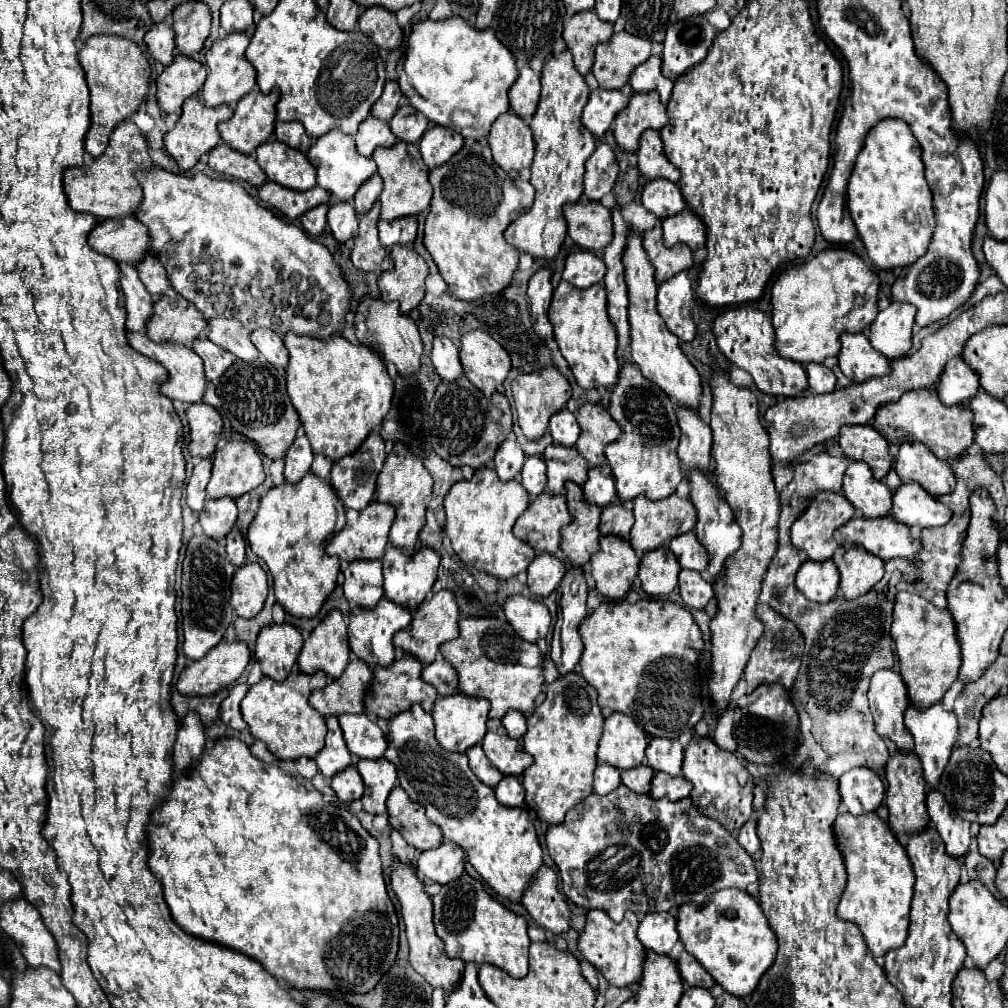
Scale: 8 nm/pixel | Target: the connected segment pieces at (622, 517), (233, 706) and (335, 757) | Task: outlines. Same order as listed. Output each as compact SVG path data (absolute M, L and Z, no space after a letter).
M609 503L601 509L599 531L601 535L621 535L627 537L633 525L633 511L621 503Z
M235 685L231 689L231 693L221 703L221 719L223 719L223 723L227 723L233 729L245 729L247 727L243 723L241 711L239 711L239 703L247 695L247 691L249 691L249 685Z
M329 717L327 719L327 739L325 739L325 747L319 751L319 755L315 757L319 771L325 777L333 777L339 771L343 771L345 767L353 765L353 755L349 753L349 749L345 747L345 739L343 739L343 731L337 723L337 717Z

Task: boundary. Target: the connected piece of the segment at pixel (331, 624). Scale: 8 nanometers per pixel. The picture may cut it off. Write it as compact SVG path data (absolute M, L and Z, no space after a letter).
M333 609L305 641L299 655L299 671L317 673L323 671L337 679L349 663L349 643L347 643L347 621L341 611Z

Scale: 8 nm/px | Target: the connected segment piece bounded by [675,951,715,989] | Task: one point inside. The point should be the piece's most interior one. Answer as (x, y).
(691, 972)

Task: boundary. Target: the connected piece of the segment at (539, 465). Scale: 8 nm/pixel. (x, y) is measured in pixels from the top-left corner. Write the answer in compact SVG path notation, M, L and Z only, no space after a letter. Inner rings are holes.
M541 457L525 459L523 471L521 471L521 483L531 497L537 497L539 493L543 493L547 485L547 475L545 475L545 461Z

